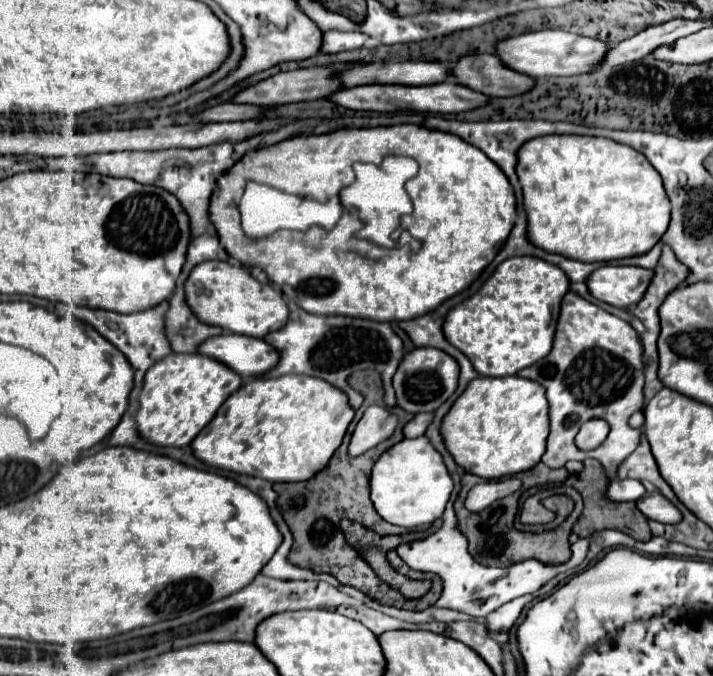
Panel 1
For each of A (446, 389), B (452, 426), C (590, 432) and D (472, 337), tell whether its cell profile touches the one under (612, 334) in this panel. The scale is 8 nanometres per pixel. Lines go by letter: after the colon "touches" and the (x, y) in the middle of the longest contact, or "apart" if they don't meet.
A: apart
B: touches (548, 409)
C: touches (603, 439)
D: touches (553, 335)

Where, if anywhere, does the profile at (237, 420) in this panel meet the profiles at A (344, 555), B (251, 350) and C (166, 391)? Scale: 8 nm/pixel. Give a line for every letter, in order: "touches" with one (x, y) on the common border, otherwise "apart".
A: touches (302, 480)
B: touches (254, 377)
C: touches (216, 412)

